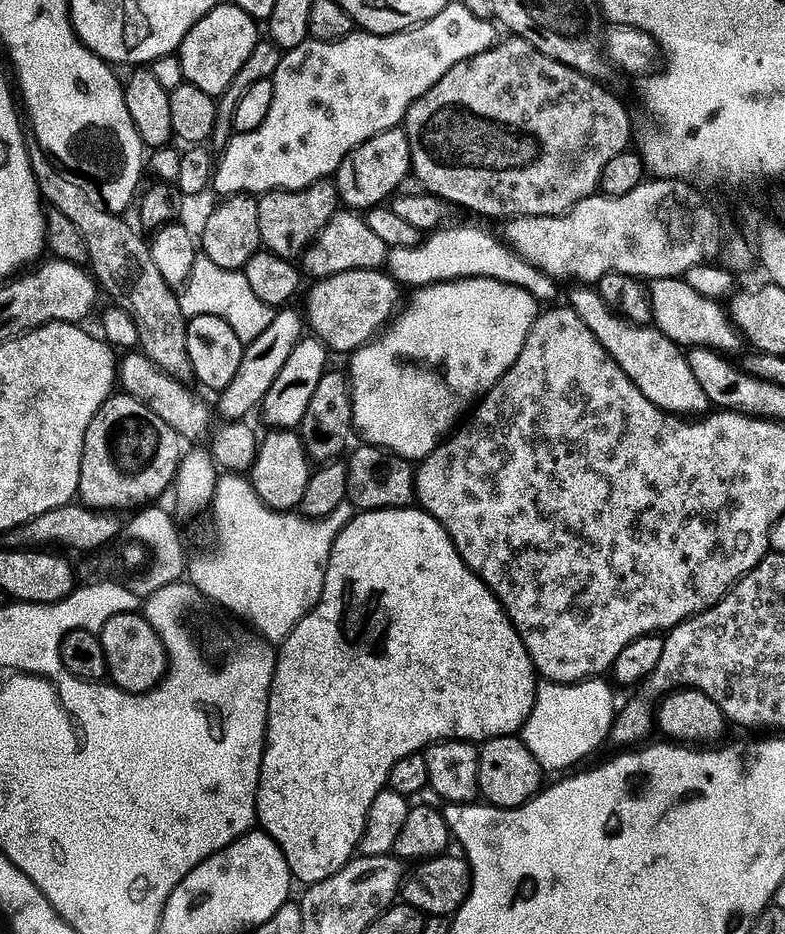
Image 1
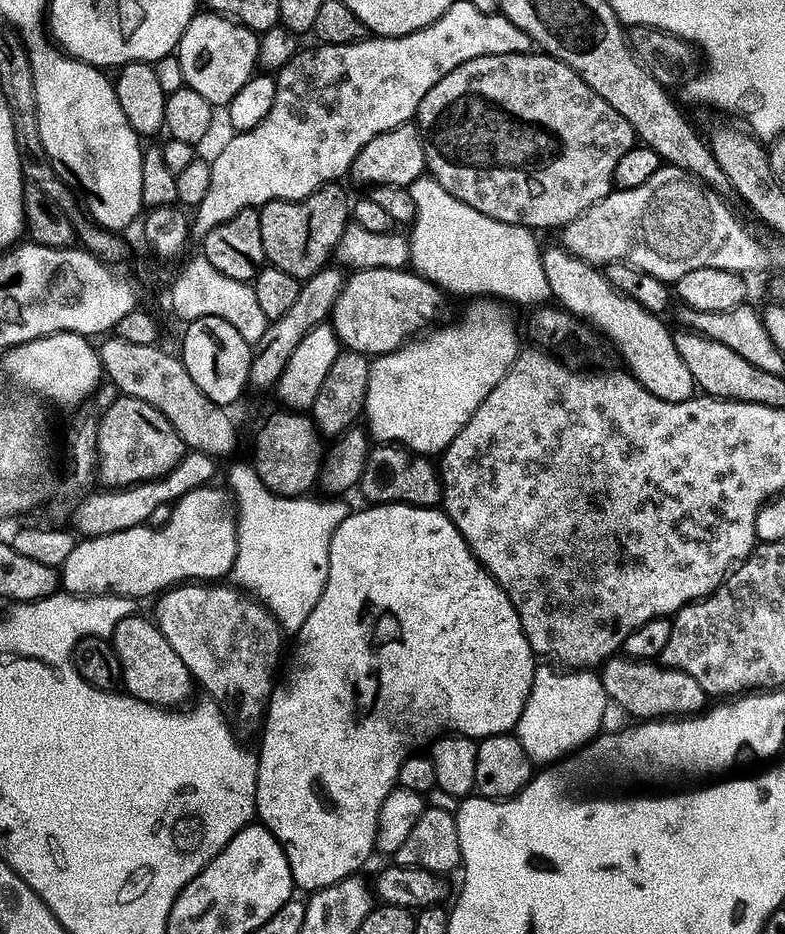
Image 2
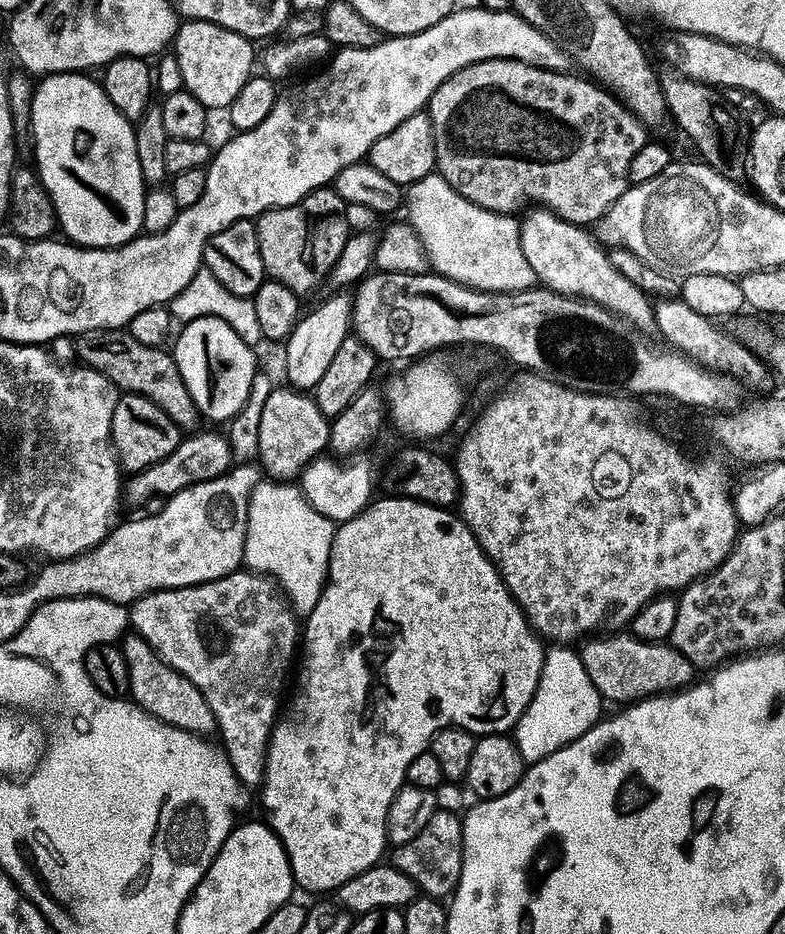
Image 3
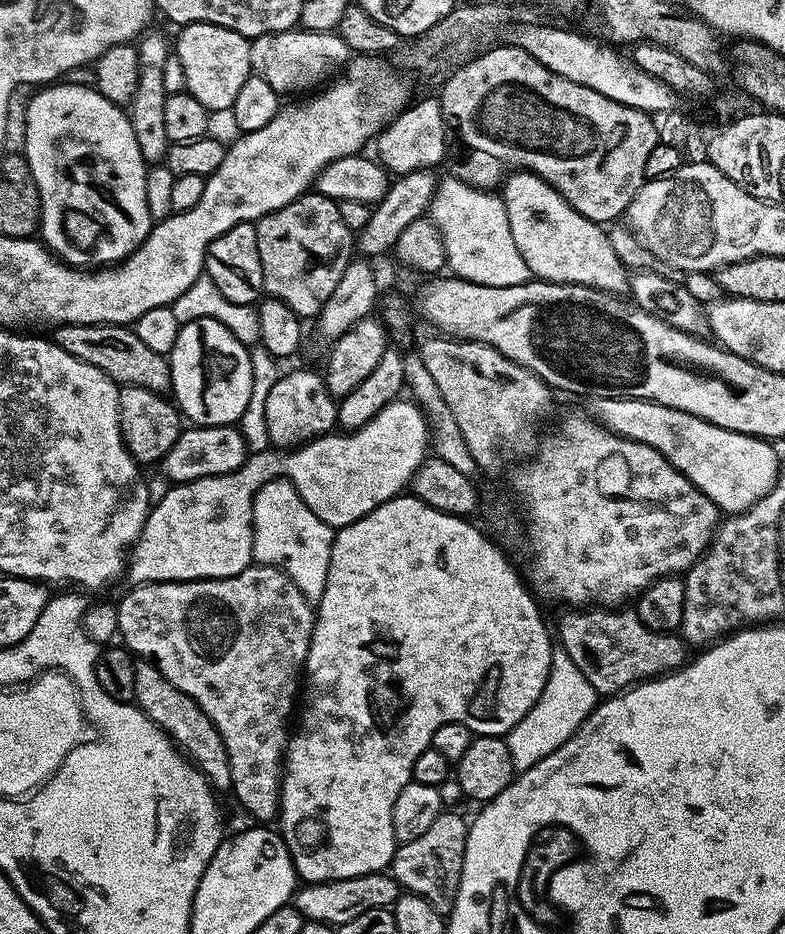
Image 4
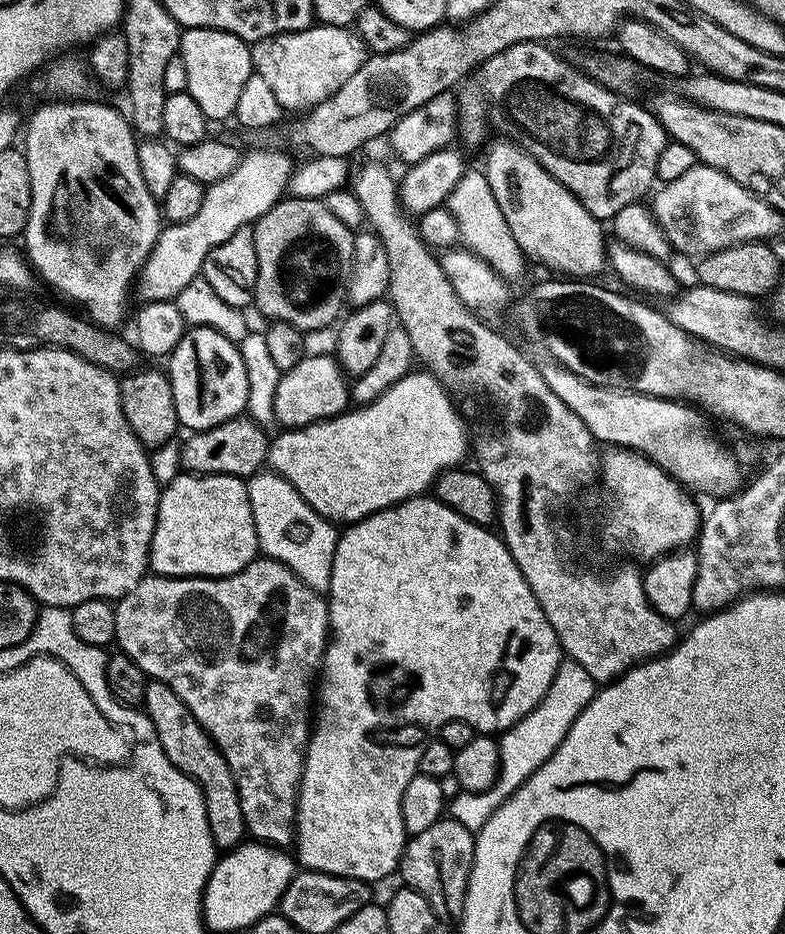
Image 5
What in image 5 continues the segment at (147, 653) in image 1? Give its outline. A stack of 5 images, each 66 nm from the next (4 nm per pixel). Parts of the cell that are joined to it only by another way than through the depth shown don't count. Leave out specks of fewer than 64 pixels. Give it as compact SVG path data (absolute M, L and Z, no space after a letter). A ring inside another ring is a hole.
M149 683L145 690L142 705L148 721L154 726L156 736L162 742L162 750L166 758L182 774L186 774L195 784L200 785L202 794L206 798L206 814L210 818L210 834L214 834L217 849L231 850L239 848L248 836L248 824L242 814L242 802L238 798L238 786L226 758L221 754L206 730L190 714L186 702L170 690L165 684Z

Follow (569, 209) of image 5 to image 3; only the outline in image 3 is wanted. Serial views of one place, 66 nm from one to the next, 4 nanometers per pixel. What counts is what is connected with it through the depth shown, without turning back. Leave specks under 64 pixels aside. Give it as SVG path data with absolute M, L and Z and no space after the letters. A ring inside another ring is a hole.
M547 210L530 212L523 217L520 225L522 250L533 267L537 281L543 287L563 296L578 296L581 300L593 300L594 303L602 305L628 322L633 322L632 320L648 322L653 319L654 306L649 296L638 290L634 282L626 282L626 278L622 278L622 274L614 270L611 255L597 243L589 231L581 225L566 222Z

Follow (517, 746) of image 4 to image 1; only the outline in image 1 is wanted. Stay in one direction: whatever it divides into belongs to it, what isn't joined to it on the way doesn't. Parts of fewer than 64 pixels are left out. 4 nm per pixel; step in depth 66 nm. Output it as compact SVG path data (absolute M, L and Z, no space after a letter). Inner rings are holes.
M604 678L586 680L583 684L544 682L539 685L536 705L532 716L524 724L522 739L540 765L547 765L547 760L552 755L564 755L570 763L576 764L583 756L590 755L595 748L602 747L604 740L606 744L610 736L610 717L614 712L614 707L612 708L611 702L608 701L612 696L611 687L613 688L613 685ZM559 728L581 728L581 732L574 733L572 740L568 736L559 740L558 737L552 736L552 732L558 731ZM572 744L576 748L572 748Z

